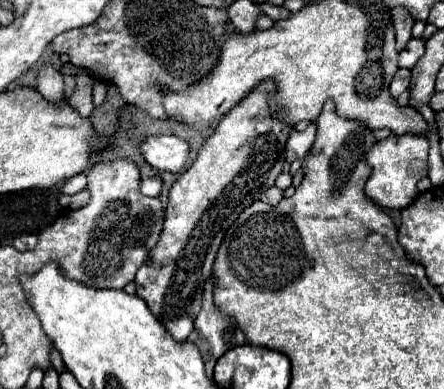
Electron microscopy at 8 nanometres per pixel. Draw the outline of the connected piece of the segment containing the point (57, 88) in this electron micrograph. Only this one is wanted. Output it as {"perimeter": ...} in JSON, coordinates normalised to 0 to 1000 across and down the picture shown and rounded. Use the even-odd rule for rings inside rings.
{"perimeter":[[[97,170],[97,180],[83,195],[83,231],[97,242],[101,257],[110,262],[151,262],[146,242],[142,242],[142,195],[137,185],[119,180],[115,170]]]}

